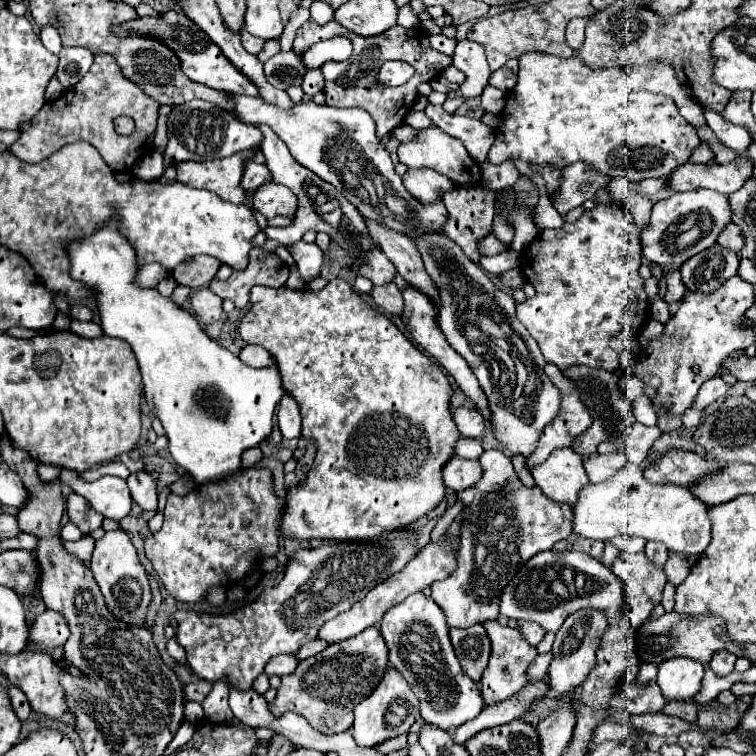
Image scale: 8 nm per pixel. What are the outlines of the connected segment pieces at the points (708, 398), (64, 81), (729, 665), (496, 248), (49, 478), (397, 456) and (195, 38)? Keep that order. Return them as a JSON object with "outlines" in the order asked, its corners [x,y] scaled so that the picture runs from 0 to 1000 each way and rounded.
{"outlines":[[[[950,497],[934,503],[934,505],[929,508],[921,529],[918,529],[918,540],[934,540],[934,537],[939,537],[939,534],[947,532],[950,526],[960,524],[963,516],[966,516],[966,511],[958,508],[958,505],[952,505]]],[[[82,63],[74,103],[85,116],[95,116],[122,87],[124,71],[114,63]]],[[[958,860],[955,862],[947,862],[942,868],[939,884],[947,889],[947,894],[963,894],[971,886],[971,865],[958,862]]],[[[648,310],[643,317],[635,320],[635,336],[640,339],[653,339],[653,336],[661,336],[667,331],[667,323],[661,317],[653,315],[653,310]]],[[[50,614],[50,632],[53,635],[58,635],[58,640],[63,638],[71,638],[71,635],[77,635],[79,632],[79,619],[77,616],[63,616],[63,614]]],[[[444,368],[431,376],[423,386],[410,384],[381,384],[381,381],[354,381],[354,378],[336,378],[331,384],[331,407],[320,418],[315,442],[325,455],[341,455],[349,463],[360,468],[360,474],[368,481],[373,511],[376,516],[389,524],[399,542],[399,577],[418,582],[421,598],[418,608],[407,624],[407,632],[399,643],[389,643],[378,653],[378,675],[373,683],[373,704],[378,709],[394,712],[394,714],[487,714],[492,712],[492,704],[519,704],[519,701],[537,701],[545,698],[550,688],[563,683],[569,675],[574,675],[587,661],[587,635],[585,635],[585,619],[590,616],[590,608],[601,603],[601,587],[608,582],[606,566],[601,566],[595,532],[598,532],[598,513],[587,492],[577,479],[571,479],[563,468],[558,468],[505,413],[487,405],[476,389],[471,389],[468,378],[460,376],[452,368]]],[[[217,16],[217,21],[212,26],[204,24],[183,24],[177,29],[167,29],[161,34],[148,37],[151,45],[172,45],[172,42],[188,42],[196,48],[204,48],[209,53],[214,53],[220,61],[225,61],[233,74],[241,82],[241,93],[243,98],[265,111],[272,111],[283,119],[294,119],[294,122],[310,122],[310,127],[344,127],[341,114],[333,111],[333,106],[325,106],[325,101],[320,101],[320,95],[315,95],[315,90],[310,90],[310,85],[304,85],[304,79],[299,79],[299,74],[294,74],[294,66],[267,42],[262,40],[262,34],[233,16]]]]}

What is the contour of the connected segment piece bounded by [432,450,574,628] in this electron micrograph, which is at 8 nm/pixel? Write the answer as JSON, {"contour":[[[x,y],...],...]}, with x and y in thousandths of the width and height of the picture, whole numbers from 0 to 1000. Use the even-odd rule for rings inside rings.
{"contour":[[[643,595],[643,598],[635,603],[635,614],[638,614],[640,627],[638,627],[638,632],[632,635],[632,640],[624,643],[624,646],[619,646],[619,648],[614,648],[614,651],[606,651],[606,659],[616,667],[616,690],[611,693],[611,712],[608,712],[608,728],[606,728],[606,751],[603,751],[603,757],[601,757],[598,762],[593,762],[590,767],[582,767],[582,770],[574,770],[574,772],[571,772],[571,794],[579,796],[579,802],[585,804],[587,815],[590,815],[590,825],[593,825],[595,831],[619,831],[619,828],[632,825],[632,823],[656,820],[656,817],[659,817],[659,796],[661,796],[664,778],[680,765],[680,759],[685,757],[685,751],[688,751],[693,743],[698,743],[706,733],[712,733],[712,730],[717,730],[717,728],[730,728],[730,722],[733,722],[735,717],[749,714],[749,712],[759,704],[759,696],[757,696],[757,688],[759,688],[759,685],[757,685],[757,672],[754,672],[751,667],[738,667],[738,664],[722,659],[722,653],[720,653],[714,646],[696,646],[696,643],[688,638],[688,632],[683,630],[683,624],[680,624],[680,619],[677,619],[677,608],[675,608],[672,603],[667,603],[661,595]]]}

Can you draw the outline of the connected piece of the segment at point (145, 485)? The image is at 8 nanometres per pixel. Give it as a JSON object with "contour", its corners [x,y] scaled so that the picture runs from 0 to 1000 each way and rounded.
{"contour":[[[185,622],[169,630],[169,646],[175,661],[188,675],[206,675],[209,669],[209,624]]]}

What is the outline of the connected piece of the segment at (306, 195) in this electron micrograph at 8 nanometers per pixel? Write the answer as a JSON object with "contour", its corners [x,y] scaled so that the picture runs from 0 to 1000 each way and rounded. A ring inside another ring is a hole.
{"contour":[[[341,164],[341,169],[349,180],[344,198],[352,206],[352,220],[357,222],[362,241],[384,249],[394,262],[394,283],[392,283],[389,296],[378,300],[353,300],[352,312],[360,317],[368,317],[370,323],[384,325],[384,323],[394,320],[405,310],[405,304],[431,307],[455,331],[455,336],[466,344],[468,352],[481,349],[484,333],[489,333],[500,325],[495,323],[495,317],[489,317],[489,310],[484,307],[484,294],[481,294],[479,283],[471,280],[471,275],[444,249],[439,249],[429,238],[415,233],[415,228],[410,228],[407,222],[394,217],[389,212],[389,206],[384,204],[384,198],[378,196],[378,190],[373,190],[373,185],[368,185],[368,180],[362,180],[360,169],[352,169],[352,164]]]}

